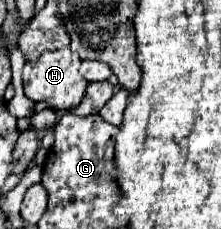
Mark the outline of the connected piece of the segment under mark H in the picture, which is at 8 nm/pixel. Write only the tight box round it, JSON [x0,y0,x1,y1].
[22,47,88,111]

